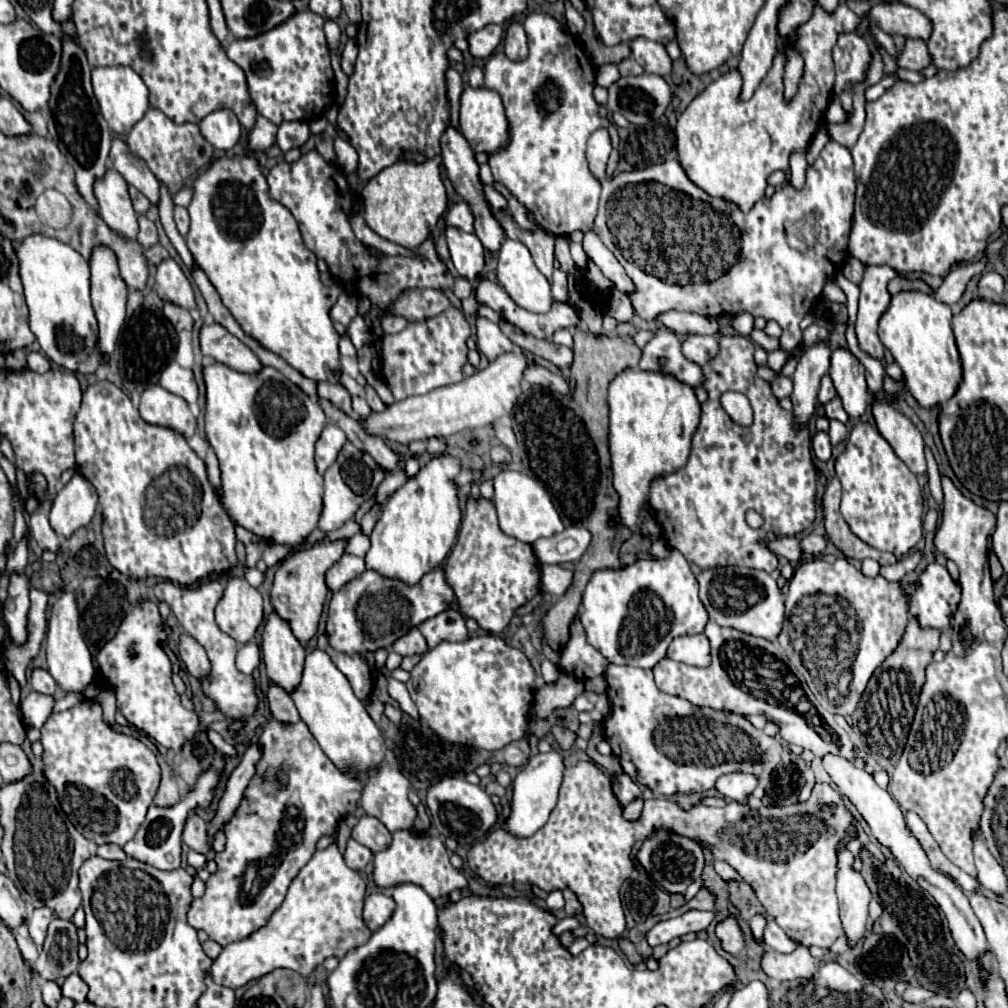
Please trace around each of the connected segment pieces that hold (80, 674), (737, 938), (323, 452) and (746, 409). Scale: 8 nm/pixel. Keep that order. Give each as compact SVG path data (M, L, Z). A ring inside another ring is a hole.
M62 593L58 603L52 607L46 633L46 659L48 659L48 673L56 679L58 687L64 693L84 693L86 687L94 681L92 655L78 627L78 609L72 593Z
M726 919L722 923L716 925L716 935L722 939L722 947L732 953L738 955L744 947L744 939L742 939L742 931L738 927L738 923L734 919Z
M326 425L318 443L316 443L316 469L320 475L324 475L324 471L334 463L334 459L338 457L342 445L346 443L346 435L342 429Z
M726 391L722 395L722 407L738 425L752 423L752 407L750 407L750 401L746 399L746 395L736 393L736 391Z

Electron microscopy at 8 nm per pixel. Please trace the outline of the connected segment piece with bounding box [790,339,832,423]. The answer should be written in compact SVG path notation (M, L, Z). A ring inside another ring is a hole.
M822 339L816 345L812 345L798 361L794 373L794 391L790 397L794 405L792 413L798 423L810 421L810 417L816 411L816 395L822 375L828 373L830 353L832 353L830 341Z

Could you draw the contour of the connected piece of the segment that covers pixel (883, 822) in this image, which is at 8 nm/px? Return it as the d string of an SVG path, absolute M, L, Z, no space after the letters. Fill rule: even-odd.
M828 755L824 759L824 769L828 771L828 775L832 777L832 781L836 783L838 791L850 799L850 803L858 809L858 813L864 817L864 821L868 823L872 835L896 857L896 861L904 867L904 871L928 893L934 897L934 901L938 903L938 907L942 909L942 913L948 919L948 927L952 933L952 939L956 943L956 947L964 953L964 957L968 961L978 961L984 953L990 951L988 943L986 943L986 935L982 931L982 925L978 923L968 897L964 895L964 891L942 871L934 869L926 851L922 849L920 841L912 835L912 831L906 827L904 815L900 811L900 805L892 799L892 795L884 789L880 789L876 785L876 781L872 779L870 773L866 773L864 769L856 767L854 763L846 761L846 759L834 759L834 755Z

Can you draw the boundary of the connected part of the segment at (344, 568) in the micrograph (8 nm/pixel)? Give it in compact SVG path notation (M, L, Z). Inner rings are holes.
M342 555L342 559L326 573L326 585L330 591L338 591L340 587L344 587L346 583L350 583L352 579L356 579L358 575L362 575L366 571L364 559L356 557L356 555Z

